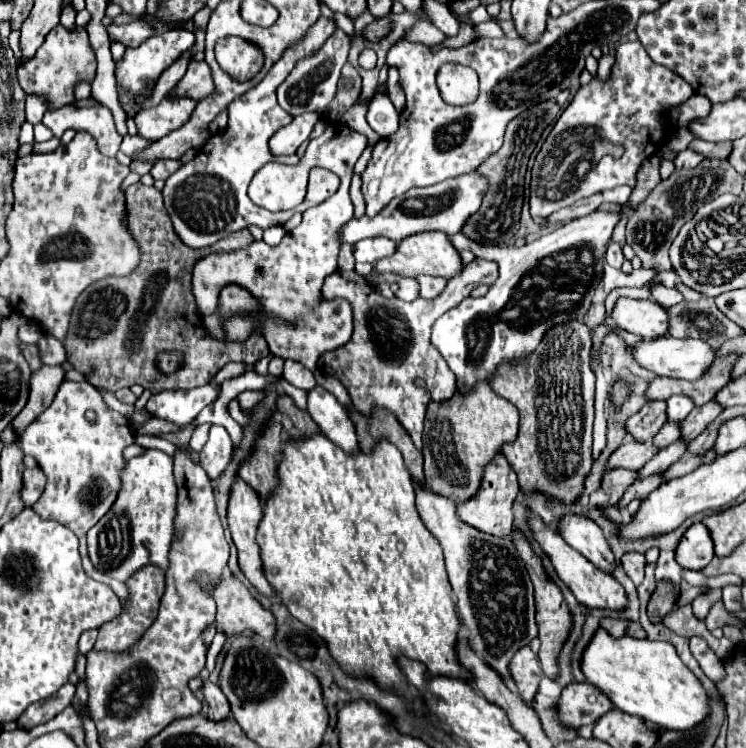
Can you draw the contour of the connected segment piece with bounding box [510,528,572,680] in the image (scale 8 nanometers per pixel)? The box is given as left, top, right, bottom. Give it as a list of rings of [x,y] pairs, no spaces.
[[[512,528],[510,540],[512,540],[514,546],[518,548],[522,560],[526,562],[526,568],[528,568],[528,574],[530,574],[530,578],[532,578],[534,592],[536,592],[536,624],[538,624],[538,628],[540,628],[540,636],[538,636],[538,638],[540,638],[540,642],[542,642],[540,652],[538,652],[538,658],[540,658],[540,664],[542,664],[542,670],[544,670],[546,678],[548,678],[548,680],[556,680],[556,678],[558,678],[558,662],[556,662],[556,660],[558,660],[558,654],[560,654],[564,642],[568,640],[570,630],[572,630],[572,614],[570,614],[570,610],[568,610],[568,606],[566,606],[566,600],[564,600],[560,588],[558,588],[558,586],[548,578],[548,574],[544,572],[540,556],[536,556],[536,554],[532,552],[532,546],[530,546],[530,542],[526,540],[526,536],[520,534],[518,528]]]

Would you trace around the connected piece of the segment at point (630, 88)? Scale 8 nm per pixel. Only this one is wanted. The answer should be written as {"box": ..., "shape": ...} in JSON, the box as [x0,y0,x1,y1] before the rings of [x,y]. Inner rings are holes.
{"box":[530,42,694,218],"shape":[[[638,42],[620,44],[620,46],[616,48],[616,62],[614,62],[614,66],[612,66],[612,72],[610,72],[608,80],[602,82],[598,76],[594,76],[588,84],[580,86],[580,90],[576,92],[576,96],[572,98],[572,102],[566,106],[566,110],[564,110],[562,116],[558,118],[558,122],[556,122],[556,126],[552,128],[550,136],[546,138],[542,150],[538,152],[536,162],[534,162],[534,188],[530,188],[530,214],[532,214],[532,218],[548,218],[552,212],[556,212],[556,210],[560,210],[560,208],[564,208],[564,206],[570,206],[570,204],[574,204],[574,202],[580,200],[580,198],[592,196],[592,194],[602,192],[602,190],[608,190],[608,188],[616,188],[616,186],[630,186],[630,188],[634,188],[634,186],[636,186],[636,172],[638,172],[640,164],[642,164],[648,156],[654,156],[654,154],[658,152],[658,144],[656,144],[656,142],[664,142],[664,140],[668,138],[668,126],[664,126],[664,122],[662,122],[664,112],[670,110],[670,108],[676,108],[676,106],[684,104],[692,94],[694,94],[694,90],[690,88],[690,84],[686,84],[686,80],[682,80],[678,74],[670,72],[668,68],[662,68],[662,66],[654,64],[654,62],[650,60],[650,56],[646,54],[646,50],[642,48],[642,44],[638,44]],[[614,146],[624,146],[624,154],[622,154],[622,156],[612,156]]]}

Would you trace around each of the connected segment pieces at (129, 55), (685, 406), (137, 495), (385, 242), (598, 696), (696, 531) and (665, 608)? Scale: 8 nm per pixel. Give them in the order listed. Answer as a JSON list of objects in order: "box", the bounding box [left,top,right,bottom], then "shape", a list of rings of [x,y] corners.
[{"box":[116,28,196,116],"shape":[[[172,28],[166,34],[158,34],[142,42],[138,48],[126,48],[122,60],[116,62],[116,86],[118,86],[118,100],[122,110],[128,116],[136,116],[142,110],[142,102],[146,102],[152,96],[152,90],[162,76],[162,72],[174,64],[182,52],[192,48],[196,42],[196,36],[186,28]]]},{"box":[668,396,696,422],"shape":[[[670,396],[668,400],[668,420],[680,422],[684,420],[696,404],[690,402],[690,396]]]},{"box":[88,450,176,582],"shape":[[[146,450],[142,456],[128,460],[122,472],[118,500],[110,512],[88,530],[88,556],[98,572],[126,582],[142,566],[154,564],[162,570],[168,568],[176,516],[176,482],[172,466],[172,458],[160,450]]]},{"box":[354,236,396,262],"shape":[[[374,236],[374,238],[366,238],[358,244],[354,244],[354,258],[356,262],[378,262],[386,256],[392,256],[396,248],[396,242],[392,242],[390,238],[384,236]]]},{"box":[558,682,612,726],"shape":[[[572,682],[562,690],[558,702],[558,716],[566,726],[594,724],[612,708],[610,698],[588,682]]]},{"box":[676,522,714,570],"shape":[[[702,522],[692,524],[676,546],[676,562],[686,570],[702,570],[714,558],[710,532]]]},{"box":[648,582,678,624],"shape":[[[660,582],[656,592],[652,594],[650,598],[650,604],[648,604],[648,618],[658,624],[662,622],[662,618],[674,608],[676,604],[676,598],[678,598],[678,588],[672,586],[670,582]]]}]

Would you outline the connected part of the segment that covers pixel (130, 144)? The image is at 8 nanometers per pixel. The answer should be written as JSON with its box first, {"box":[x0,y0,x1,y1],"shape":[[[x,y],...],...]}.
{"box":[120,134,152,158],"shape":[[[128,134],[128,136],[124,136],[120,150],[122,150],[126,156],[134,158],[134,152],[142,152],[142,148],[146,148],[146,144],[152,144],[152,142],[142,140],[142,136],[130,136],[130,134]]]}

